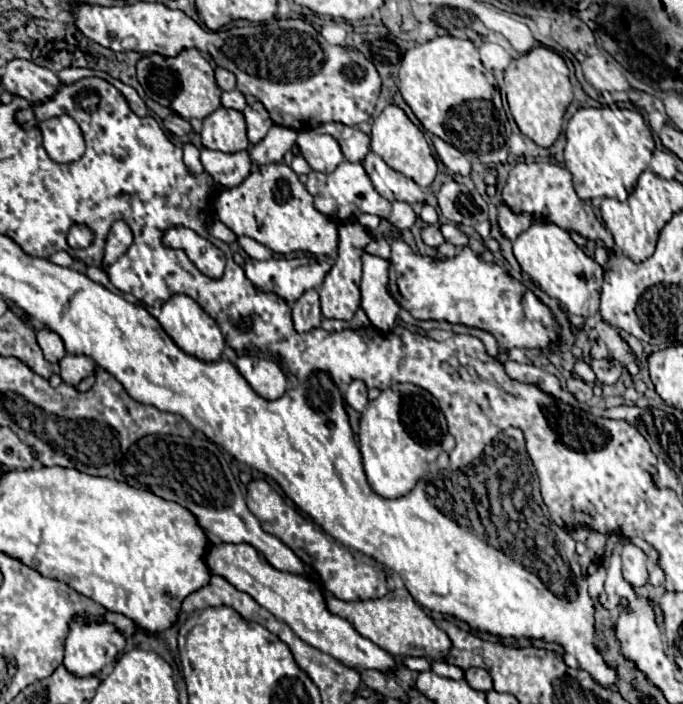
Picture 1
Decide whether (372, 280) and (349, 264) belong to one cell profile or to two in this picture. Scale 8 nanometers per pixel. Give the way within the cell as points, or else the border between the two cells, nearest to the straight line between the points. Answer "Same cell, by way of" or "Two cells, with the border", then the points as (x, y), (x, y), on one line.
Two cells, with the border (360, 308), (360, 283), (361, 278), (363, 276), (361, 256), (362, 253), (365, 251)

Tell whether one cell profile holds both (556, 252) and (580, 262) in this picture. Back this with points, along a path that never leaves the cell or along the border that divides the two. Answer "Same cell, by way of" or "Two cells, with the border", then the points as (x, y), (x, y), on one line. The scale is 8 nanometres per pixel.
Same cell, by way of (579, 263)

